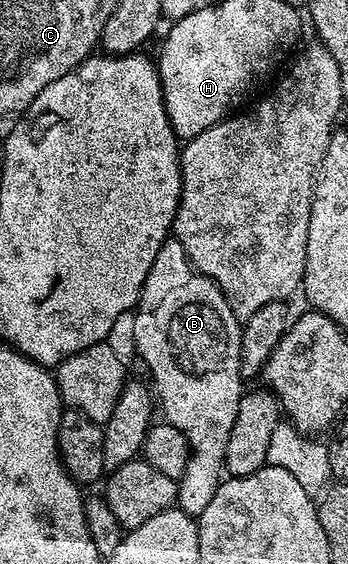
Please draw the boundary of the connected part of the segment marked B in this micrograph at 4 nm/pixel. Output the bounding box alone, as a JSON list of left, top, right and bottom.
[132,239,242,518]

